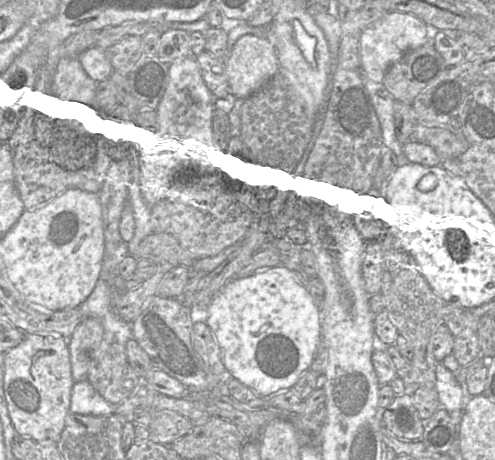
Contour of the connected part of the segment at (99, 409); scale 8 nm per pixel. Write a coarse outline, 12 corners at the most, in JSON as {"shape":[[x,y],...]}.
{"shape":[[88,380],[73,385],[70,413],[111,415],[115,406]]}

